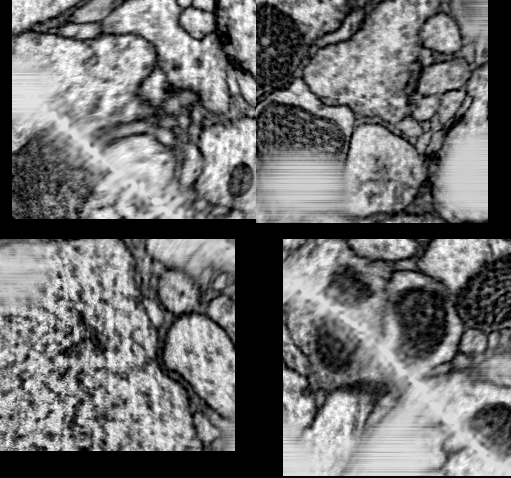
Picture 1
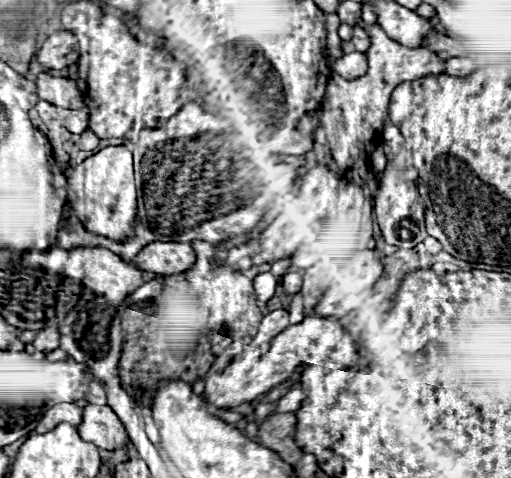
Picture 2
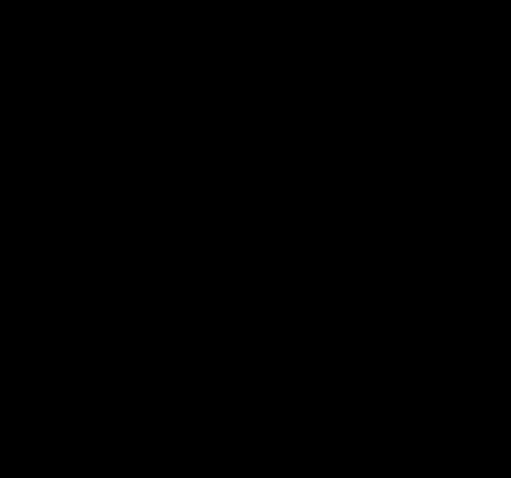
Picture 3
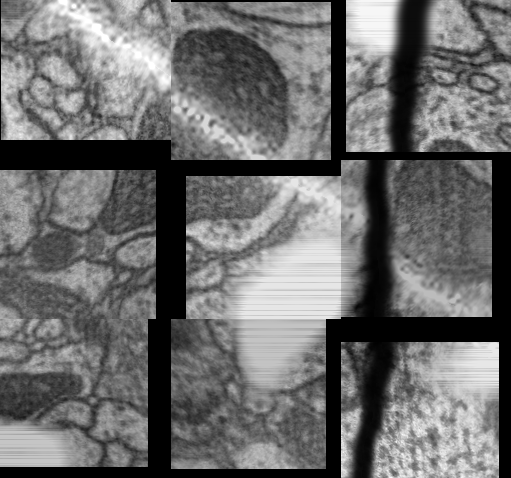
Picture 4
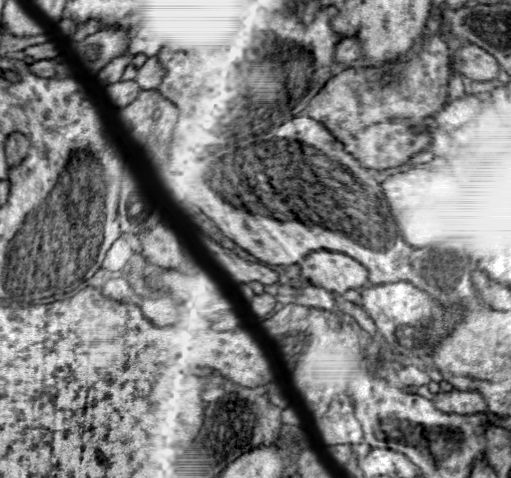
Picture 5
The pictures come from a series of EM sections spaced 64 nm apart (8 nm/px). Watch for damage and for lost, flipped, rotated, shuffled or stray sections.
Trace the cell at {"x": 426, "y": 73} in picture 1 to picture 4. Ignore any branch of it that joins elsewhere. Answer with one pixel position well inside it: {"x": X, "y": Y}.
{"x": 59, "y": 71}

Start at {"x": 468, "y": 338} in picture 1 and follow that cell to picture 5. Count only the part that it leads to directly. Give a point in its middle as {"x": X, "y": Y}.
{"x": 412, "y": 377}

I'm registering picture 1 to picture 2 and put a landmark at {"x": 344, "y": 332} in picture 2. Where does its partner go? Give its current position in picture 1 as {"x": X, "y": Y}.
{"x": 166, "y": 329}

